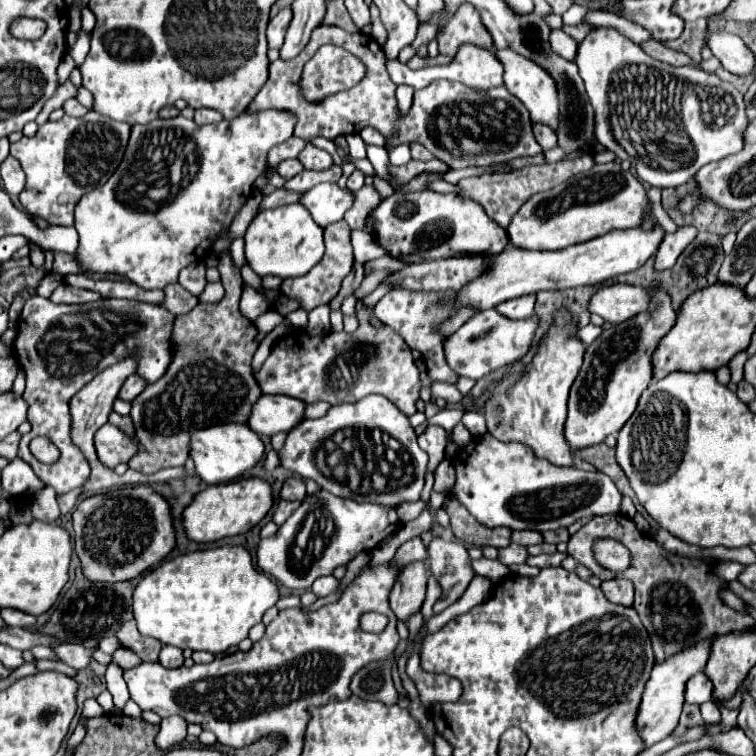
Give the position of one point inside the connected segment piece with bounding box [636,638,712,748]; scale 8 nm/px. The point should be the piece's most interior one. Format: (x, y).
(663, 697)

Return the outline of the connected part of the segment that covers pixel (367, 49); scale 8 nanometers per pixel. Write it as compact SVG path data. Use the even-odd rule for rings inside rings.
M322 24L312 32L310 42L296 58L286 62L276 60L270 64L270 78L252 100L248 110L282 108L294 112L298 116L294 136L304 140L310 140L312 136L324 136L328 140L334 140L340 134L356 134L362 128L372 126L386 138L388 150L398 144L408 144L416 140L424 148L428 148L438 160L446 162L452 170L468 166L492 166L510 162L514 158L538 156L542 152L540 144L534 140L528 110L504 86L496 88L496 96L492 96L494 92L478 92L460 82L434 80L432 84L428 84L428 88L416 92L416 100L412 102L412 108L406 116L402 116L397 108L396 88L386 72L382 46L372 36L350 34L342 28ZM322 44L336 44L346 48L364 62L368 72L364 80L354 86L354 92L338 92L336 96L326 96L316 104L308 104L308 100L304 102L300 96L300 72Z

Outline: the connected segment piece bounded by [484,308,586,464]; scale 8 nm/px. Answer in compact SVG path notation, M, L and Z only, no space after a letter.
M560 308L540 340L532 362L524 368L524 374L504 376L486 388L486 392L490 392L490 398L484 402L488 432L502 442L524 442L538 458L546 458L552 464L572 464L572 452L564 440L566 402L568 390L582 368L586 352L576 332L578 326L572 312L568 308Z

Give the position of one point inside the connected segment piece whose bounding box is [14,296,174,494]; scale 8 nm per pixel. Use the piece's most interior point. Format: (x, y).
(61, 348)

